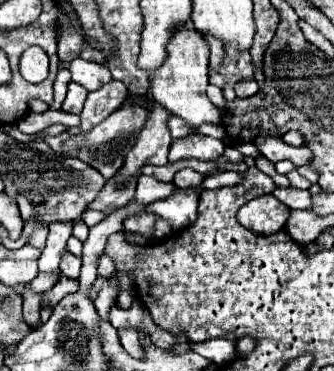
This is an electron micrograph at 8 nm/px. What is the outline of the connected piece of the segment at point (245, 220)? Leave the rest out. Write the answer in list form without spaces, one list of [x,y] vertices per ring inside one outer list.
[[[264,195],[248,201],[236,215],[240,225],[254,233],[272,235],[278,233],[290,217],[290,207],[280,203],[274,195]]]

